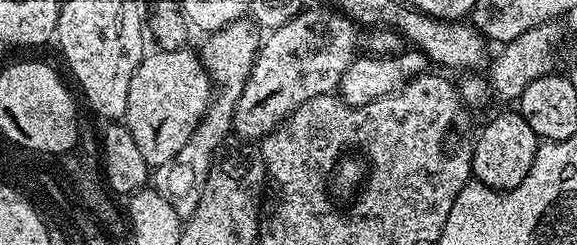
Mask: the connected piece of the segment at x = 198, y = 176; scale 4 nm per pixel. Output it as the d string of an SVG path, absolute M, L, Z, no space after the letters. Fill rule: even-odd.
M242 18L231 22L223 30L212 33L206 40L209 41L199 48L199 55L209 71L210 80L213 81L214 93L209 109L203 114L199 126L195 126L191 138L187 138L183 150L179 150L179 154L175 154L171 162L156 165L151 172L153 191L163 194L163 198L167 198L171 206L175 206L175 214L182 218L195 214L195 206L199 206L199 198L203 198L205 183L209 181L209 172L214 166L215 157L222 151L221 143L233 132L233 111L253 69L262 37L252 19Z

